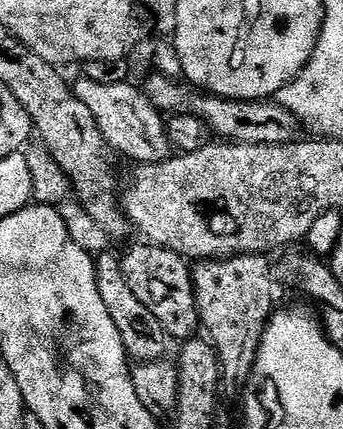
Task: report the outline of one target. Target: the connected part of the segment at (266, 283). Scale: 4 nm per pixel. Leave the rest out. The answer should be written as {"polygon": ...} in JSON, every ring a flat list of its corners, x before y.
{"polygon":[[262,255,206,259,193,266,194,294,200,325,218,350,222,365,222,384,228,390,245,390,255,376,254,364,270,319,279,308,278,277]]}

